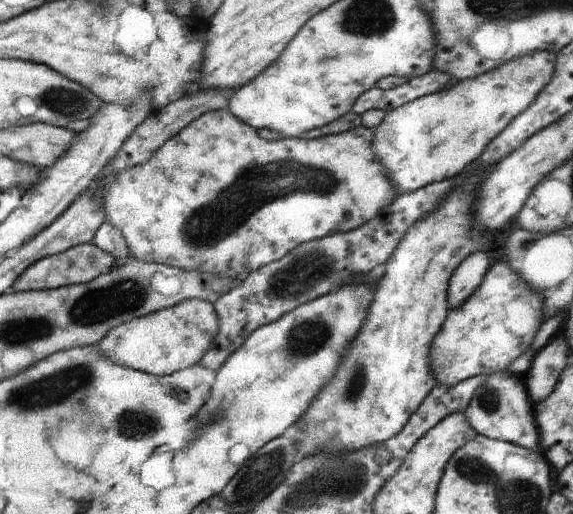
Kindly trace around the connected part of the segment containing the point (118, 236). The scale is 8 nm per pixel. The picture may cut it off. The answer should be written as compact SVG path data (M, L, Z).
M105 221L97 229L90 244L111 255L117 267L125 264L132 257L132 252L129 250L129 245L127 245L123 233L115 225L111 225L109 221Z

